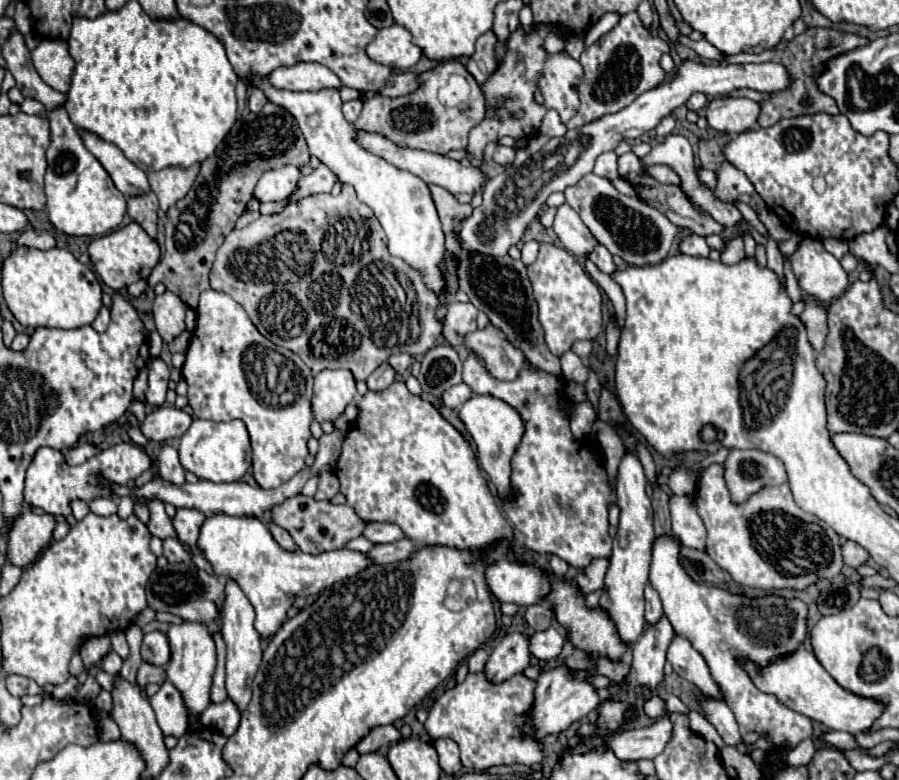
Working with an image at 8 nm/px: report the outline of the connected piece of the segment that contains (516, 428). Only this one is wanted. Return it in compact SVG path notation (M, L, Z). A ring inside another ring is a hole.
M474 394L464 404L464 408L458 412L458 416L466 424L472 440L476 442L478 462L484 468L484 472L488 474L490 484L496 490L496 494L504 500L514 498L514 488L510 484L510 472L512 472L510 460L512 460L512 456L522 440L524 428L526 428L520 414L500 398L494 398L490 394Z

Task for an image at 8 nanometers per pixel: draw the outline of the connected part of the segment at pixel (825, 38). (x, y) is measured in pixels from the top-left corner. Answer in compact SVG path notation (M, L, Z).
M806 28L800 36L792 38L788 42L788 46L784 48L782 56L780 56L780 64L786 66L792 82L786 90L780 92L772 92L768 100L760 102L760 116L758 116L758 124L762 128L772 126L774 122L782 120L782 118L794 118L794 116L802 116L802 114L816 114L816 112L828 112L828 114L838 114L838 106L834 102L834 98L830 98L828 94L824 94L818 84L816 78L826 70L826 64L840 56L846 54L854 48L866 46L870 40L858 34L850 34L850 32L838 32L834 28Z

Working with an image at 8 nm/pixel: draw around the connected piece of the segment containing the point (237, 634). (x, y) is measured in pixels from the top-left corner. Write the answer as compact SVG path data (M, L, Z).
M226 578L226 586L224 586L222 638L226 644L226 690L228 690L228 698L234 700L234 704L240 710L244 710L252 698L252 680L254 680L258 666L262 662L262 642L258 638L258 632L254 630L254 608L250 606L250 600L242 594L240 586L232 578Z

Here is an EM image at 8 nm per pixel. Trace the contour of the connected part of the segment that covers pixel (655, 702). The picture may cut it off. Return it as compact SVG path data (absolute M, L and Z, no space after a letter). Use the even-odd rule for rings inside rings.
M652 692L652 694L646 698L644 712L646 712L650 718L660 718L660 716L664 714L664 712L662 712L662 698Z

